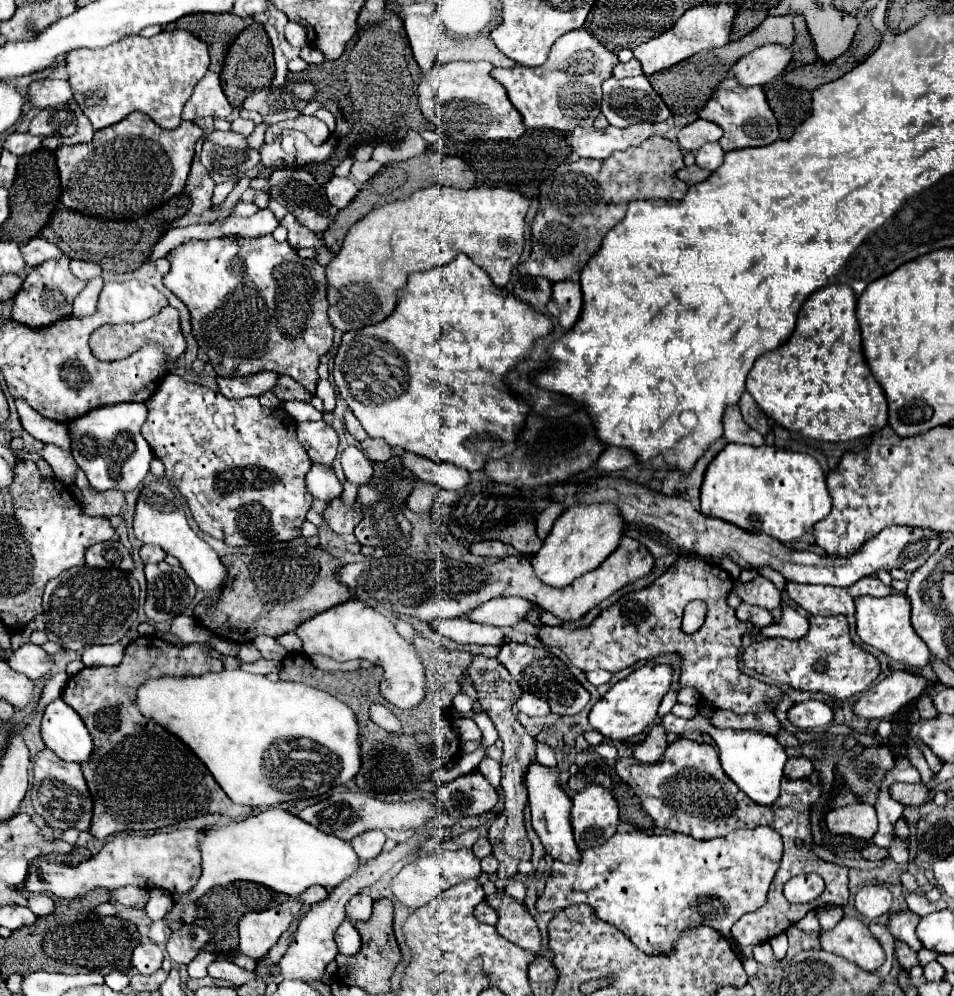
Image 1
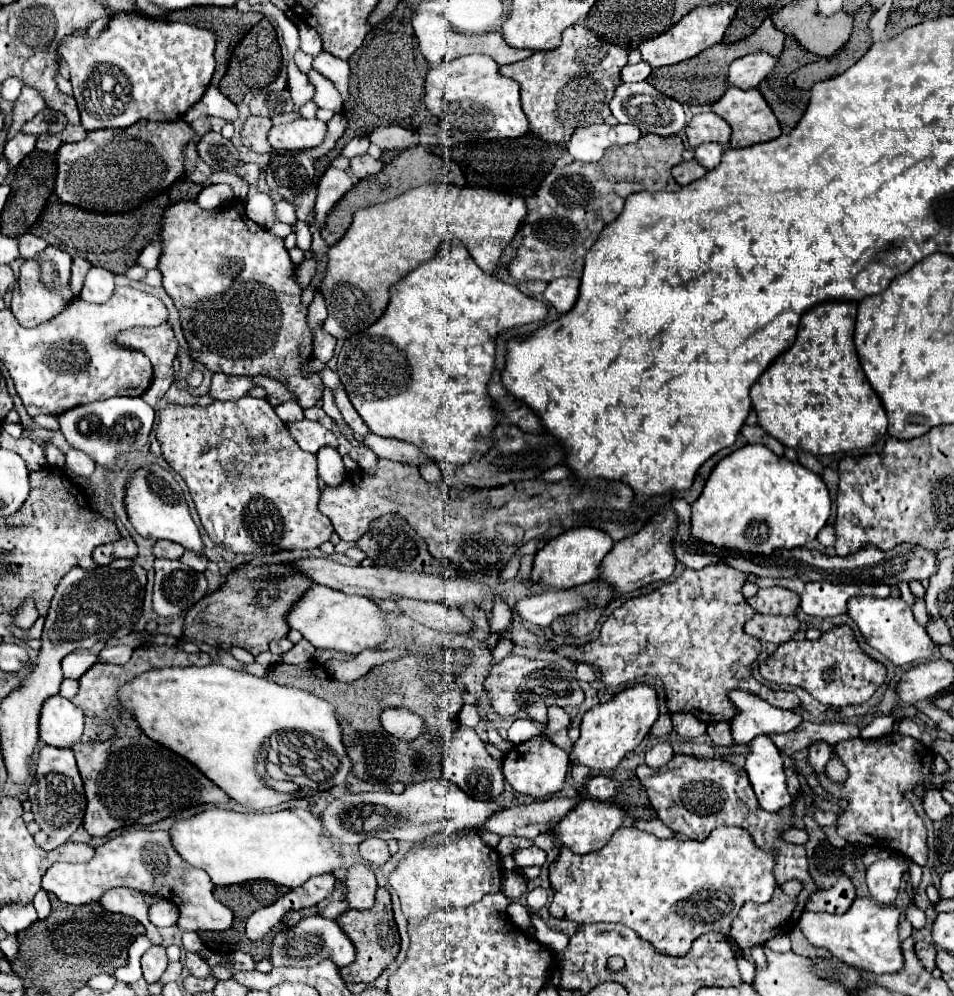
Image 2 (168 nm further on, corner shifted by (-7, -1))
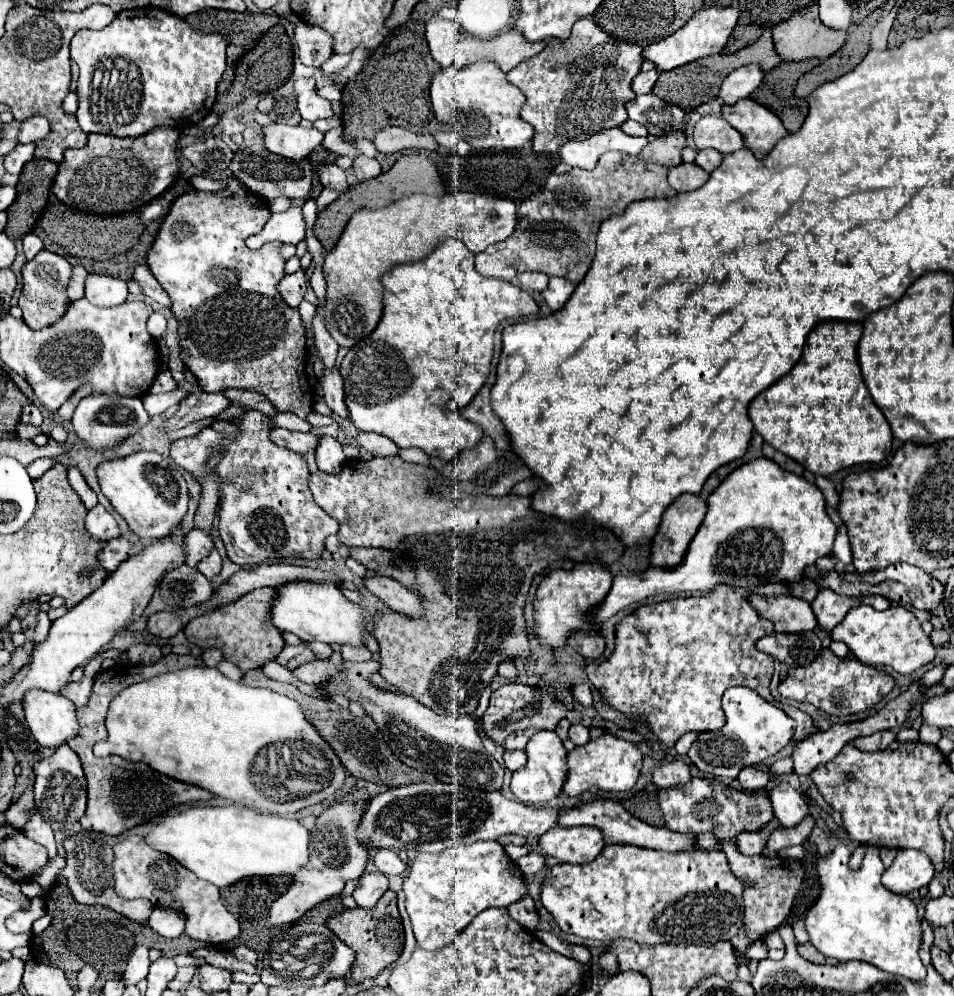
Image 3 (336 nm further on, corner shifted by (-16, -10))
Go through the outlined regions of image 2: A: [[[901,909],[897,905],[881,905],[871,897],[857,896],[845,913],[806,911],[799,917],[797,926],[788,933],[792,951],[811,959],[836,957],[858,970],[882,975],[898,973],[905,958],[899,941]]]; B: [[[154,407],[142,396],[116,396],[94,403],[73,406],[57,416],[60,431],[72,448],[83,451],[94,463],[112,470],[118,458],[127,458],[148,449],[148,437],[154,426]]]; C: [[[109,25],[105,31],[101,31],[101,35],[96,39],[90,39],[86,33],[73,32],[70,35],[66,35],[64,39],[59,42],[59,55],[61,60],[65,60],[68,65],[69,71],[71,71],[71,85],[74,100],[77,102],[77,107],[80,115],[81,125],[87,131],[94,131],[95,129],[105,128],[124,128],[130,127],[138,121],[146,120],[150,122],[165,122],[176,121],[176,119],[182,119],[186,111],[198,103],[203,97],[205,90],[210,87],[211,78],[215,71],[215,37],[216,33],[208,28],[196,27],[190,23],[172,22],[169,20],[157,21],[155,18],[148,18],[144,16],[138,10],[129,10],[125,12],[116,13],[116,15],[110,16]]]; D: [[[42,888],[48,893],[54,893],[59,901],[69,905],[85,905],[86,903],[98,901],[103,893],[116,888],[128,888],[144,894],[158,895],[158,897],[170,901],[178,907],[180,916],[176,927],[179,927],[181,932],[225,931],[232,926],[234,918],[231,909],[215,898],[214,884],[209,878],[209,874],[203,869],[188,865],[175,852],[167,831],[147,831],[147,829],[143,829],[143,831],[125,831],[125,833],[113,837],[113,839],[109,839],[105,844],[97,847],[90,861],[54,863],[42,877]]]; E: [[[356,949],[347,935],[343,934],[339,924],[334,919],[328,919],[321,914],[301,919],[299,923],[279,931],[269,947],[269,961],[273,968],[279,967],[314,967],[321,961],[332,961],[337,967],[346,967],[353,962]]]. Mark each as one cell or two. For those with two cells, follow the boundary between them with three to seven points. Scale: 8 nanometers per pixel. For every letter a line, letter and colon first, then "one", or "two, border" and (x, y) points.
A: two, border (798, 925), (801, 932), (812, 944), (824, 948), (830, 955)
B: one
C: one
D: one
E: one

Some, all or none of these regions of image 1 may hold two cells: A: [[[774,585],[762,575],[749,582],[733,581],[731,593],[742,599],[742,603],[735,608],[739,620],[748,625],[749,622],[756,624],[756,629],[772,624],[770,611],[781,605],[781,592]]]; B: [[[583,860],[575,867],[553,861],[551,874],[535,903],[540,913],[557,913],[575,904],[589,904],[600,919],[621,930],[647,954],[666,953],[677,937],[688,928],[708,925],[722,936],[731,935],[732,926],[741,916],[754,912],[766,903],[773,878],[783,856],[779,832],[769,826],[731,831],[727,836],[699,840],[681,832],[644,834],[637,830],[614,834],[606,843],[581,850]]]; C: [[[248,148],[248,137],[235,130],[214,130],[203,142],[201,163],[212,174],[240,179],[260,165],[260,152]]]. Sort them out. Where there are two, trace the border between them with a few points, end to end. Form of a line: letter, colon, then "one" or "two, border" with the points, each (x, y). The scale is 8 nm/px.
A: two, border (742, 602), (759, 605), (769, 611)
B: one
C: one

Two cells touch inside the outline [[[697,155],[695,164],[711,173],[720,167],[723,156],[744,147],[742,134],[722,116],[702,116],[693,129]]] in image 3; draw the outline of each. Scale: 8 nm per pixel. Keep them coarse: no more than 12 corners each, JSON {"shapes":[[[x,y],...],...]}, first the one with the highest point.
{"shapes":[[[702,116],[693,129],[697,151],[723,156],[744,147],[722,116]],[[713,148],[697,151],[695,164],[711,173],[723,154]]]}

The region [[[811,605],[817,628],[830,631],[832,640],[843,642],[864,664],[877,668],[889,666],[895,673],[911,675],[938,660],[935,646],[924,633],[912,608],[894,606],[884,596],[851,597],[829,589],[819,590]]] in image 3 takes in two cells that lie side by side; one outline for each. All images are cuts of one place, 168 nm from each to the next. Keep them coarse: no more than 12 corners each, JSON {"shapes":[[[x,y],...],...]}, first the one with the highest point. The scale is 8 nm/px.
{"shapes":[[[819,590],[811,602],[817,628],[831,632],[851,608],[890,608],[884,596]],[[851,608],[831,631],[864,664],[911,675],[937,650],[912,608]]]}

